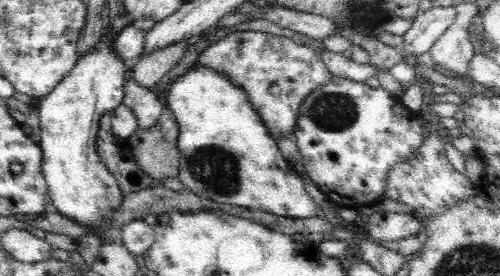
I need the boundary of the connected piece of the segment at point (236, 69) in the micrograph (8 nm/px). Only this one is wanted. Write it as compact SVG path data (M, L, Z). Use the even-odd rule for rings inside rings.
M253 30L233 31L209 44L193 65L209 65L219 69L241 85L249 93L253 107L263 117L269 133L275 138L293 136L292 130L301 101L332 76L311 47L287 37Z

